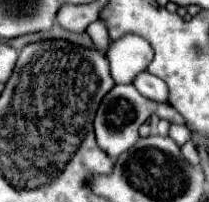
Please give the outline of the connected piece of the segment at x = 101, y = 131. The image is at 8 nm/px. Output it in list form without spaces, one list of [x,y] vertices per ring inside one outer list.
[[[115,85],[101,101],[99,111],[95,115],[95,137],[97,145],[111,157],[117,159],[121,153],[129,151],[139,141],[139,127],[151,117],[157,103],[139,95],[133,85]]]

